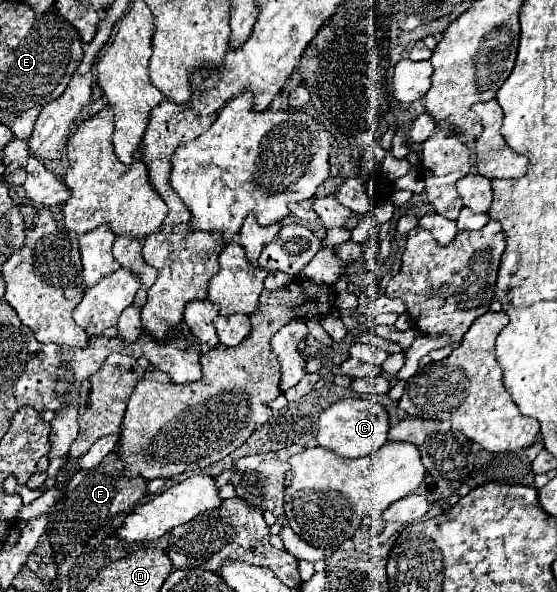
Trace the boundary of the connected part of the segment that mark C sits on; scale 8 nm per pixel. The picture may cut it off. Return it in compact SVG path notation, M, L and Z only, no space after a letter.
M345 398L321 412L317 442L319 446L333 450L341 458L361 458L379 450L387 442L387 432L389 432L389 414L379 402L367 398Z

